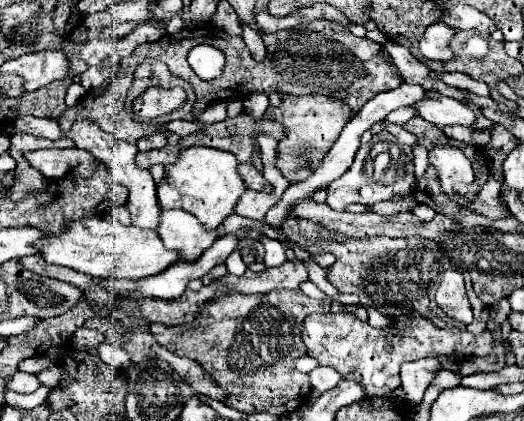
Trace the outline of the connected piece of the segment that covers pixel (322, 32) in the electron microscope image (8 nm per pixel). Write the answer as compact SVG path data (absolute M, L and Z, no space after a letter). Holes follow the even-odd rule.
M319 18L309 24L299 24L295 28L279 30L275 34L265 34L263 42L267 48L267 58L257 64L241 36L219 36L211 28L187 28L173 36L165 34L157 42L141 44L141 48L133 52L133 58L137 58L137 62L145 58L157 58L167 64L169 72L187 80L197 94L195 106L191 110L193 116L199 116L209 106L209 102L235 100L247 94L269 96L273 92L285 92L295 96L335 96L343 100L351 110L359 110L367 100L371 100L371 94L385 92L391 86L401 86L403 82L401 74L397 74L397 66L391 62L389 54L381 44L375 44L369 38L357 38L345 26L333 20ZM197 44L213 44L225 54L225 72L219 78L209 82L197 80L195 72L187 64L187 54Z

